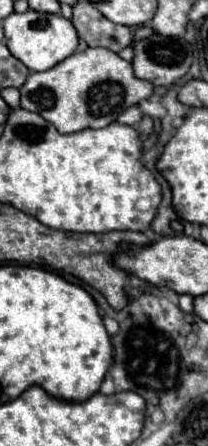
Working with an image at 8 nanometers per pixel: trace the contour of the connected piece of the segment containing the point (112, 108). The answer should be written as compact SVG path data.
M87 48L75 52L51 70L29 72L27 82L19 88L21 108L39 114L53 124L61 134L71 134L87 128L105 128L117 122L119 114L129 106L153 94L151 82L133 76L131 62L125 62L107 48Z

